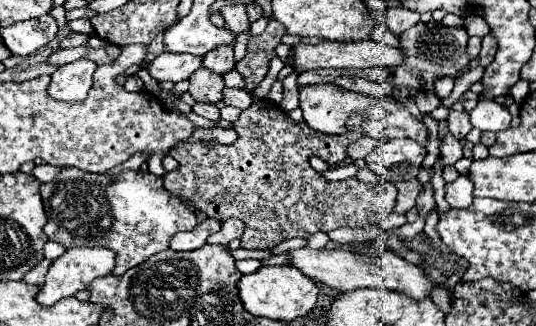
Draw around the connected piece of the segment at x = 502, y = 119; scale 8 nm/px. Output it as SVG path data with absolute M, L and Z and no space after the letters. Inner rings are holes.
M479 99L477 107L469 113L469 117L471 117L471 125L475 129L491 131L491 133L505 131L505 129L509 129L509 123L511 123L511 113L497 101Z

